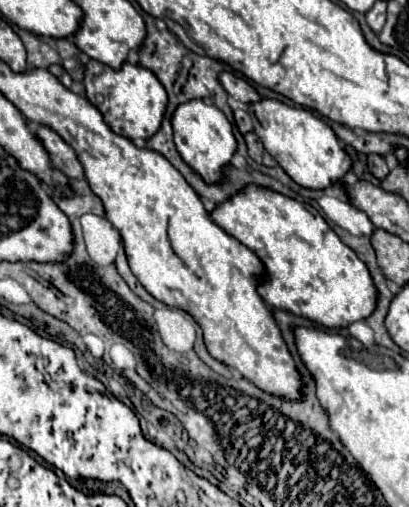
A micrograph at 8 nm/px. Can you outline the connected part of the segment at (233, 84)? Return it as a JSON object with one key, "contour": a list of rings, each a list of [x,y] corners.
{"contour":[[[221,72],[219,74],[219,80],[223,84],[223,88],[227,90],[227,94],[231,94],[235,100],[241,100],[241,102],[259,102],[261,96],[257,94],[257,90],[245,80],[245,78],[239,78],[235,76],[233,72]]]}

